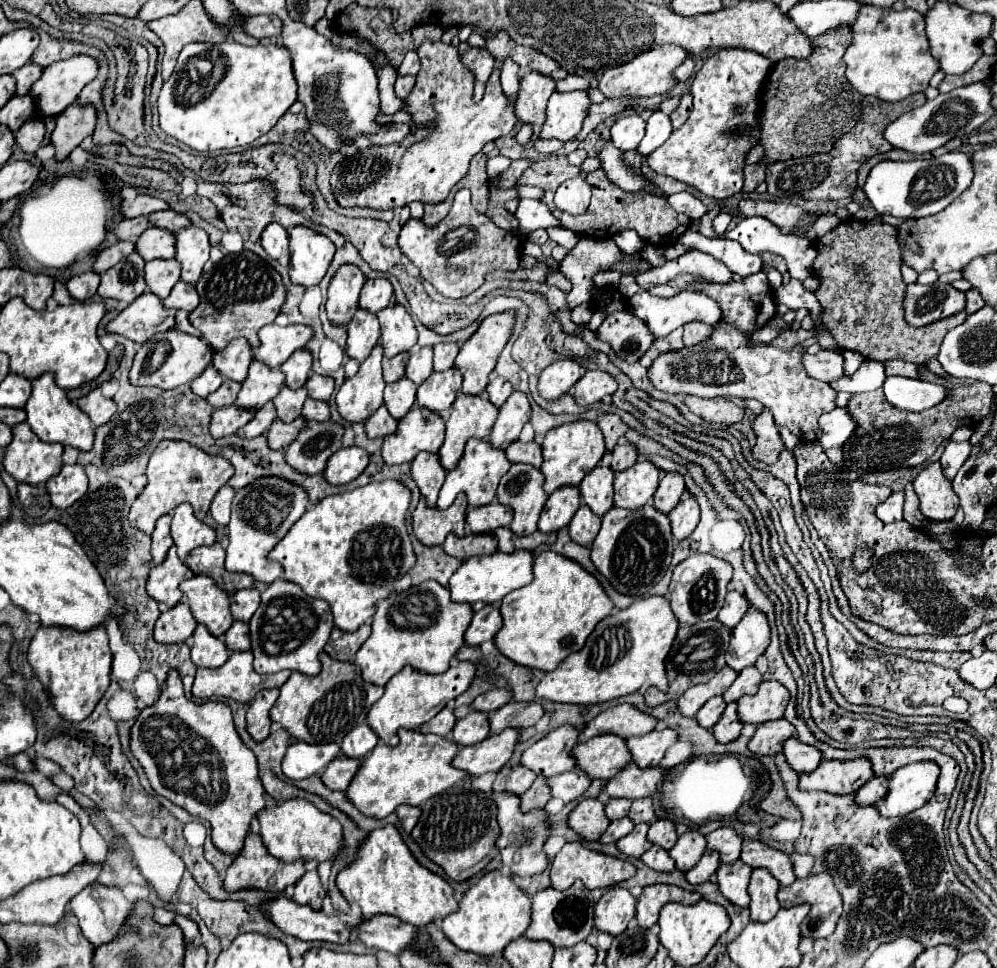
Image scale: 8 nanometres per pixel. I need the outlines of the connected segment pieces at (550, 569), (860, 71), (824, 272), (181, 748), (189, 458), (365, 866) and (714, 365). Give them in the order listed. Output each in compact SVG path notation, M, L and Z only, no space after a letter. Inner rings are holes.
M542 551L534 559L534 581L502 599L504 625L494 641L498 651L514 663L554 671L570 653L584 647L588 635L612 609L612 599L592 573L554 551Z
M862 5L854 27L850 27L852 43L846 47L844 63L850 85L862 93L882 101L902 101L912 93L920 93L928 87L932 75L940 69L932 57L928 39L924 33L924 17L914 9L880 9L874 5Z
M860 219L842 221L814 245L820 251L814 261L814 271L820 281L815 295L824 307L824 327L836 335L836 343L842 349L856 351L866 359L876 361L902 359L924 365L928 359L938 355L944 335L968 317L962 311L928 327L912 327L904 321L902 301L906 283L900 275L900 245L896 241L896 229L888 223L870 223ZM858 265L868 271L866 281L854 279L854 267Z
M170 673L158 701L150 707L144 707L138 713L130 729L130 751L140 761L152 789L158 795L164 795L166 799L186 809L188 813L210 821L212 841L220 851L236 855L242 849L252 819L264 807L264 787L258 779L256 757L238 737L232 721L232 711L226 703L222 701L194 703L184 695L182 679L178 677L178 673Z
M162 441L156 451L150 455L148 461L148 469L146 469L146 477L148 483L144 487L144 491L138 495L138 499L134 501L132 509L130 509L130 523L136 525L140 531L144 533L152 533L152 557L154 563L162 563L166 559L168 549L174 545L172 537L170 537L170 515L172 509L176 509L180 503L192 503L194 513L198 519L204 519L210 503L214 499L214 495L218 493L218 489L228 483L228 479L234 475L234 467L230 461L226 461L224 457L218 455L208 455L206 451L186 443L186 441Z
M394 825L370 831L360 843L356 859L338 873L336 885L350 903L360 905L364 917L386 913L410 925L426 927L430 921L440 921L458 909L450 883L416 861Z
M764 271L754 273L750 277L744 277L738 283L736 281L730 281L730 283L698 281L698 285L690 285L688 291L704 293L710 299L714 299L718 307L722 309L722 317L712 327L712 335L706 341L692 347L682 347L678 351L660 353L652 361L652 365L648 367L648 377L654 383L654 387L670 395L684 393L684 395L696 395L696 397L742 397L742 399L754 397L772 411L778 427L790 429L790 433L794 433L800 441L808 441L808 443L818 441L818 437L822 435L822 429L818 429L818 417L822 417L822 413L828 413L830 409L836 409L836 391L828 383L812 379L806 373L806 369L802 369L802 353L804 353L802 345L780 349L780 347L774 347L772 343L752 343L752 333L768 325L776 315L776 301L774 301L774 293L766 273Z

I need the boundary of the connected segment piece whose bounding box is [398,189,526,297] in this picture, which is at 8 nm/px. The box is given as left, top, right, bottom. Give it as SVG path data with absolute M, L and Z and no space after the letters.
M468 189L456 191L450 213L438 225L428 227L422 219L410 219L406 225L402 225L402 231L398 235L398 245L400 245L402 253L420 269L422 279L430 281L444 297L464 297L464 295L472 293L474 289L478 289L484 283L486 273L492 269L516 271L520 267L520 255L522 255L520 251L522 251L524 241L526 239L520 233L504 231L498 225L494 225L494 221L490 217L478 213L470 203Z

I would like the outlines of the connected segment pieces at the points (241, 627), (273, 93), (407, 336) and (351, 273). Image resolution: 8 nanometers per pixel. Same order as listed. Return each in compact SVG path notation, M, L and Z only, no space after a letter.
M234 621L224 635L224 643L230 651L248 651L250 649L250 627L244 621Z
M232 39L220 45L190 43L158 97L160 127L196 151L218 151L250 145L268 133L296 101L298 83L284 45L246 47Z
M394 303L378 313L380 319L380 343L384 347L384 357L394 357L402 351L410 351L416 345L416 329L410 313Z
M350 263L340 265L340 269L334 273L330 281L328 301L326 301L326 311L332 323L336 325L350 323L354 311L358 309L358 297L364 281L366 277L356 265Z

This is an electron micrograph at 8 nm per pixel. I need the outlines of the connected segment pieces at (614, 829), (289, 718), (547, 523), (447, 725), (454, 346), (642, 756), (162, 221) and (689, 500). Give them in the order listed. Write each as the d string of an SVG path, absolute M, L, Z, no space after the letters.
M622 817L618 821L612 821L610 827L606 829L606 833L600 837L602 843L610 843L610 841L618 841L620 837L628 835L634 829L634 821L630 817Z
M364 623L352 633L334 627L328 641L328 653L320 653L322 671L314 677L308 677L304 673L292 673L290 679L280 687L280 697L270 711L272 721L280 723L298 741L306 743L340 743L350 729L364 723L370 707L382 697L384 687L364 681L358 665L348 663L346 659L354 657L366 637L370 637L370 623Z
M564 485L562 489L556 489L546 501L546 507L538 521L538 529L542 533L548 533L548 531L558 531L566 527L578 507L580 507L578 487Z
M444 707L434 719L430 719L428 723L424 723L420 727L420 731L422 733L434 733L434 735L440 735L440 737L448 737L454 725L456 725L454 711L450 707Z
M438 343L434 345L434 371L444 371L454 367L458 355L458 343Z
M666 727L662 731L652 731L640 737L630 737L626 743L632 753L632 761L638 763L640 767L650 767L650 765L658 765L662 757L666 755L666 751L676 741L678 741L678 733Z
M166 209L166 211L152 213L152 215L148 215L148 219L150 219L150 223L152 223L152 225L162 227L162 229L170 229L170 231L184 229L184 227L188 227L188 225L192 223L186 215L182 215L182 213L178 213L178 211L174 211L174 209Z
M684 493L680 503L668 513L668 519L672 523L672 533L676 539L686 539L696 529L700 521L700 507L692 493Z

